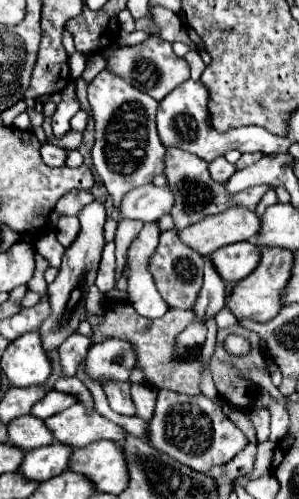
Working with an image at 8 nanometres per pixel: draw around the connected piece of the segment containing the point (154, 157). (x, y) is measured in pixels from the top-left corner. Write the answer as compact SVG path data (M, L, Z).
M100 71L88 85L88 101L96 121L92 161L114 201L112 219L120 221L124 219L120 213L124 195L140 185L152 183L152 179L164 171L164 147L160 145L154 121L158 101L108 71Z

